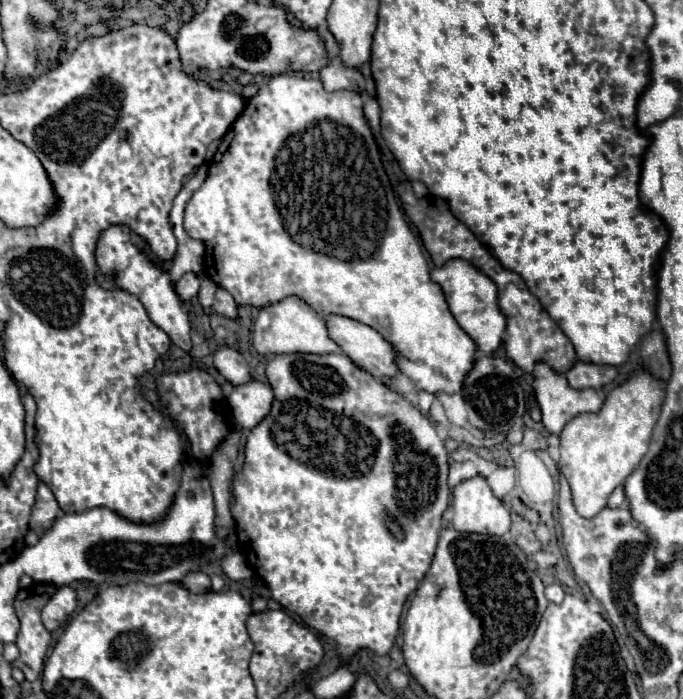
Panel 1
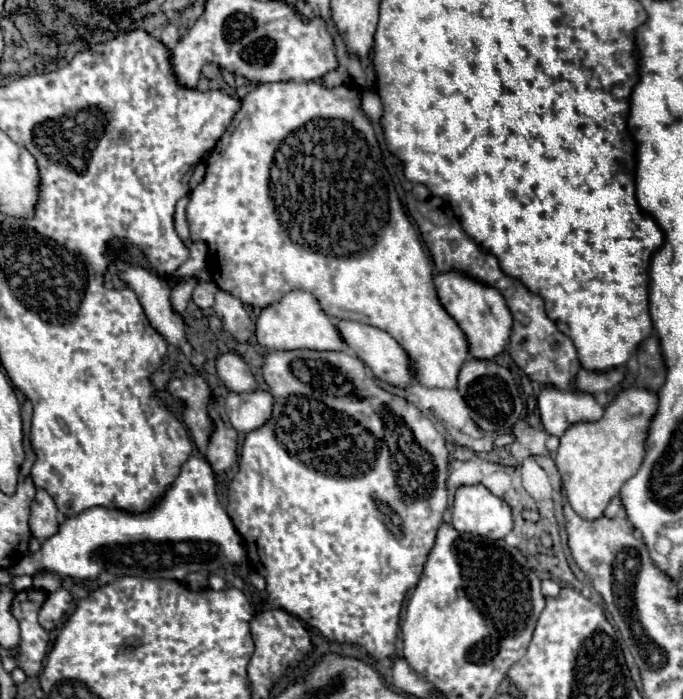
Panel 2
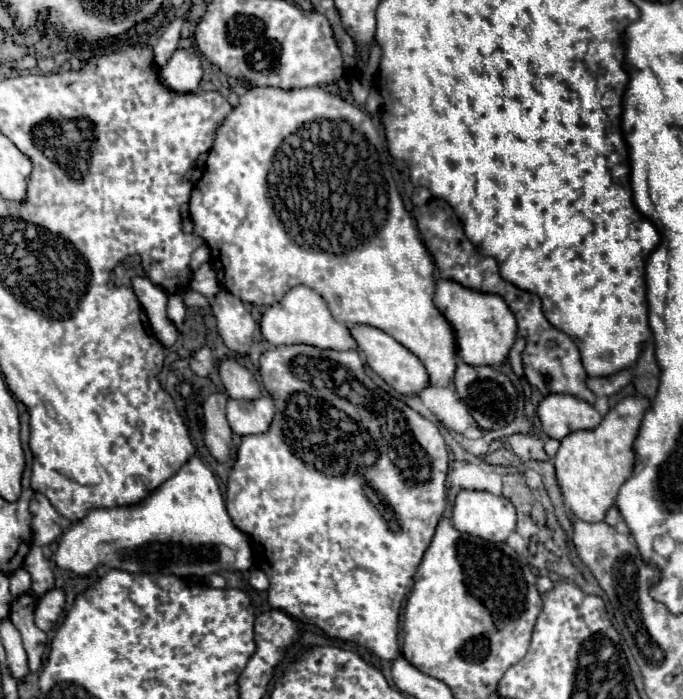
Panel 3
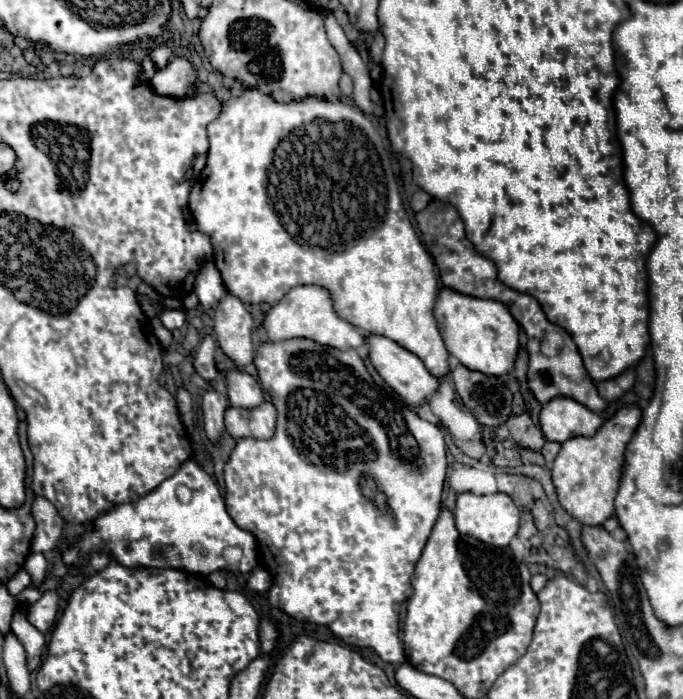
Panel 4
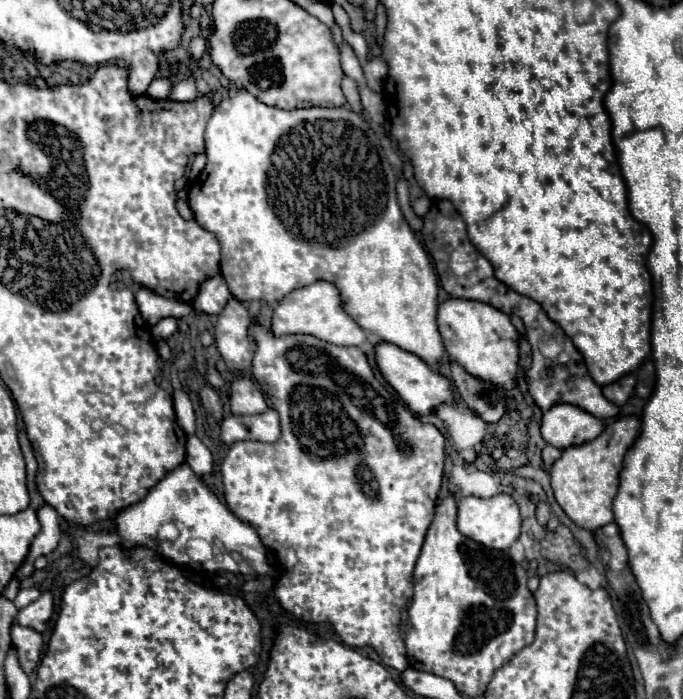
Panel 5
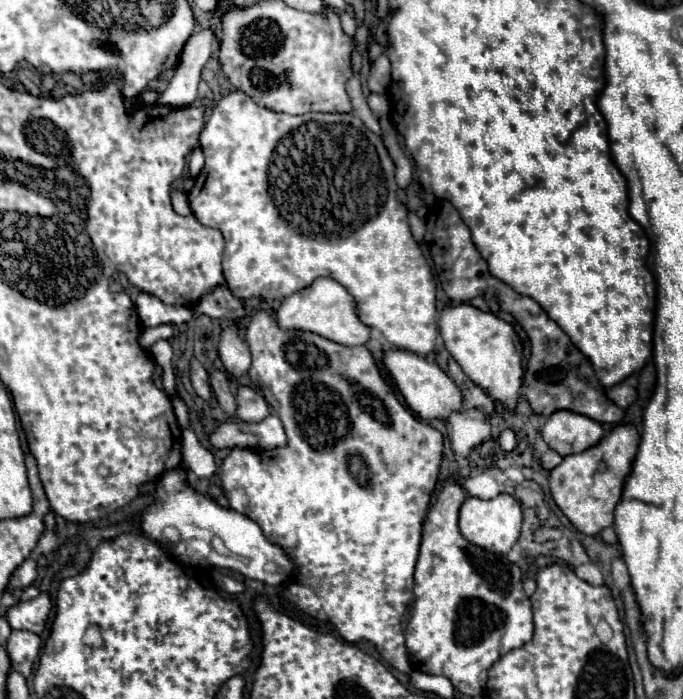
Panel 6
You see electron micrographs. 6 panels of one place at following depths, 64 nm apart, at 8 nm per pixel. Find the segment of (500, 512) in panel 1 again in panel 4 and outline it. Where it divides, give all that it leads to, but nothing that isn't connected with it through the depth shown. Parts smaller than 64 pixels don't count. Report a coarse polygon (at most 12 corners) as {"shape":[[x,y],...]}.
{"shape":[[508,494],[456,500],[460,534],[498,548],[520,528]]}

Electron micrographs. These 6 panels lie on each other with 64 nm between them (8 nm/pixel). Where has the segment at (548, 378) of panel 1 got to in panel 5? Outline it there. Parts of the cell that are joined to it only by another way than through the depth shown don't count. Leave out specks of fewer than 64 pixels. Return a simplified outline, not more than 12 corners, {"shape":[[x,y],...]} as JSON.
{"shape":[[572,404],[542,418],[542,438],[558,450],[594,440],[602,422]]}

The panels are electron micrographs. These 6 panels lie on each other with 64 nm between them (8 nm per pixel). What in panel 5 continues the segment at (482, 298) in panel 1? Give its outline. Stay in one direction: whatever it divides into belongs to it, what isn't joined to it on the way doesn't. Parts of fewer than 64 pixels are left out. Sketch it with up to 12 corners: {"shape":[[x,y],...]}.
{"shape":[[484,302],[438,306],[446,352],[468,374],[516,386],[518,332]]}

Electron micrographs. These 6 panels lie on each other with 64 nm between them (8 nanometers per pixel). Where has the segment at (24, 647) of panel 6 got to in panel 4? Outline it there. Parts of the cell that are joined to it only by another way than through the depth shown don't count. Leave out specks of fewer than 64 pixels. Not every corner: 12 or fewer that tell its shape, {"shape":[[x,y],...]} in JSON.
{"shape":[[16,610],[12,632],[26,652],[28,670],[42,662],[44,634]]}

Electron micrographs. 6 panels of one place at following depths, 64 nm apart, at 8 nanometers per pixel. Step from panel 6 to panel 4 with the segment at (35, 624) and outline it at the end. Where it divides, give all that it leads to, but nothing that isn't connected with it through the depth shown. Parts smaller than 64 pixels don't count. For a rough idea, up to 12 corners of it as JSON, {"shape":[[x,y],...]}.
{"shape":[[44,592],[28,606],[28,620],[48,632],[56,620],[58,594]]}

